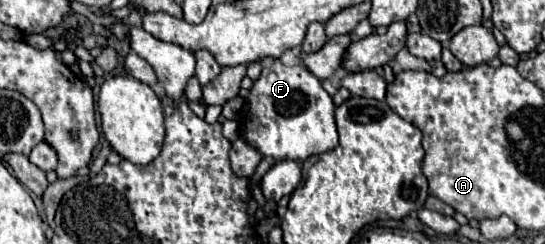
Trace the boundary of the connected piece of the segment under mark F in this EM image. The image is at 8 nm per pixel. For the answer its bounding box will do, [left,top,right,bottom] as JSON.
[244,59,338,161]

